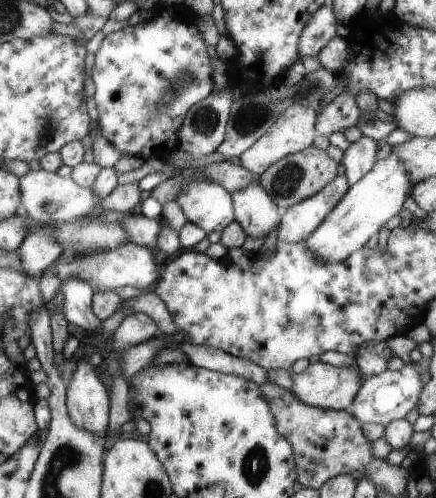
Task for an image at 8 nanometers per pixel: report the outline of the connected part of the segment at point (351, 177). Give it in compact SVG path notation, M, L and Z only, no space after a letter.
M362 135L343 152L344 174L350 186L372 170L378 150L377 140Z

